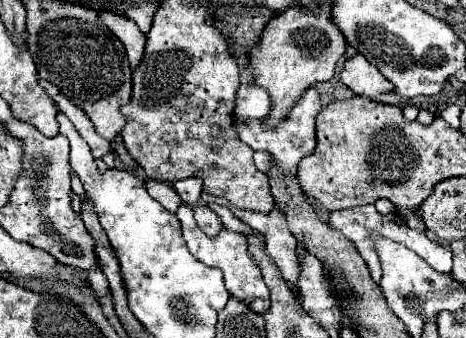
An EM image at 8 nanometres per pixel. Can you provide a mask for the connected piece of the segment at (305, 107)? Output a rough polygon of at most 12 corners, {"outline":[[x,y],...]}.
{"outline":[[242,81],[236,131],[254,151],[268,151],[284,175],[316,147],[322,109],[310,87],[288,119],[264,127],[266,91]]}

